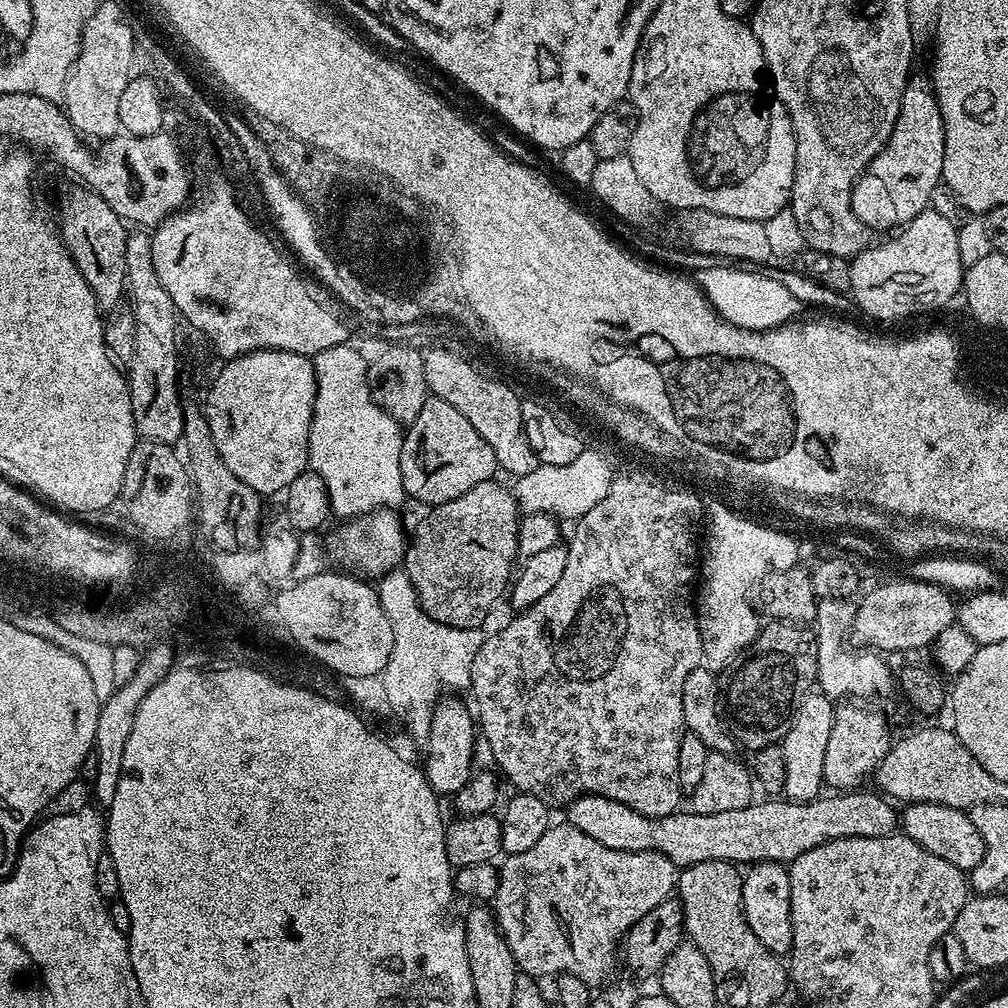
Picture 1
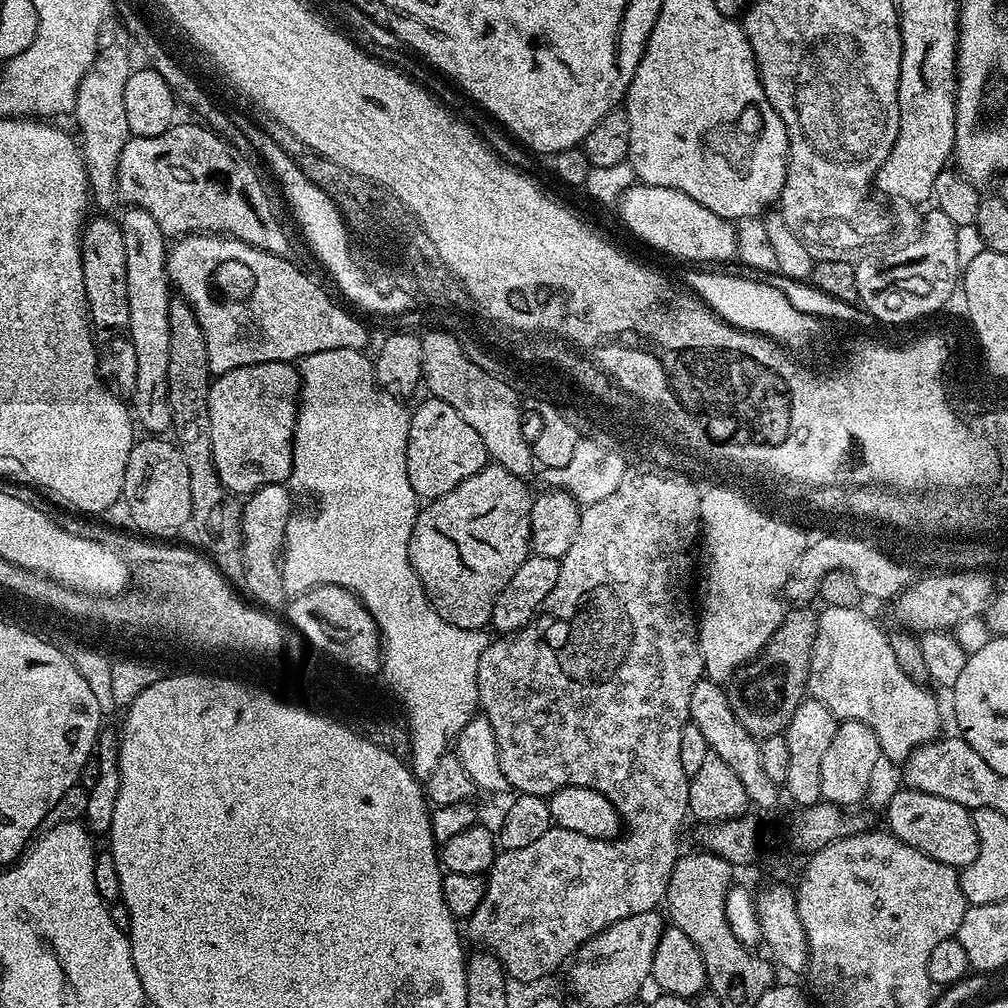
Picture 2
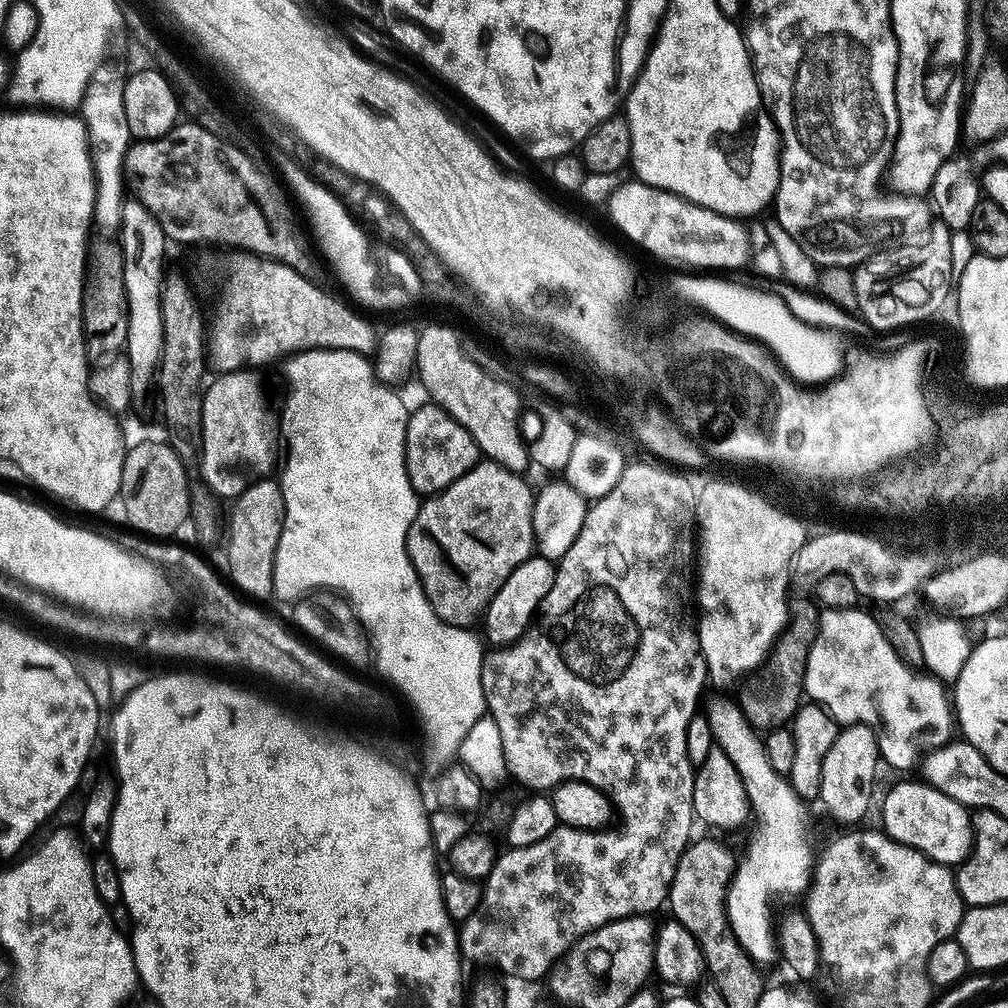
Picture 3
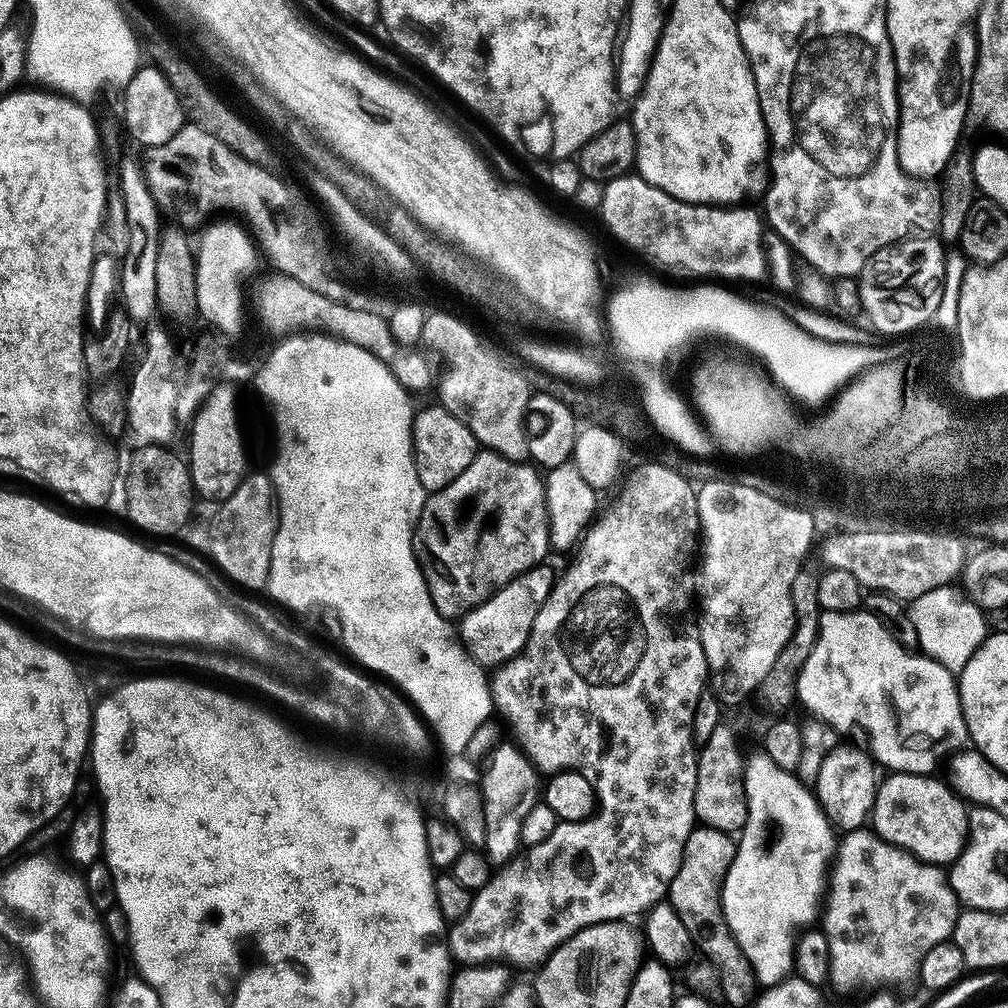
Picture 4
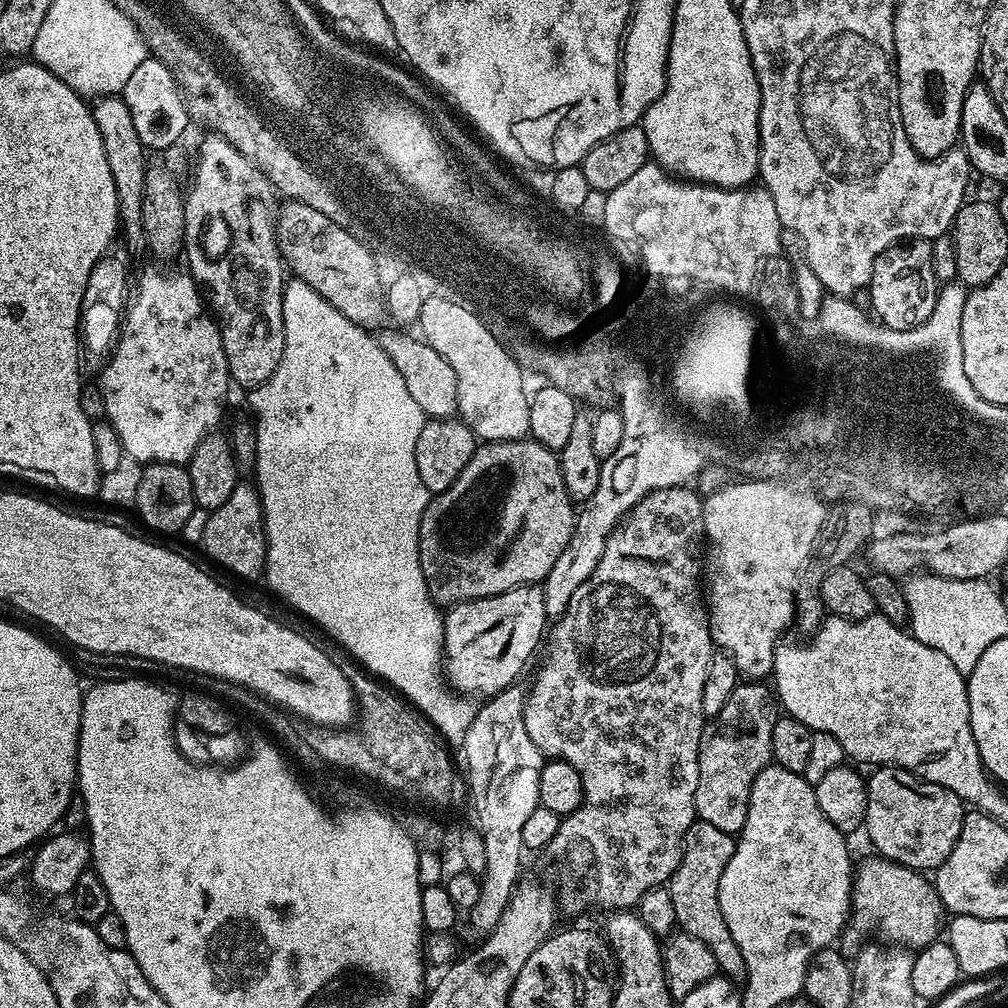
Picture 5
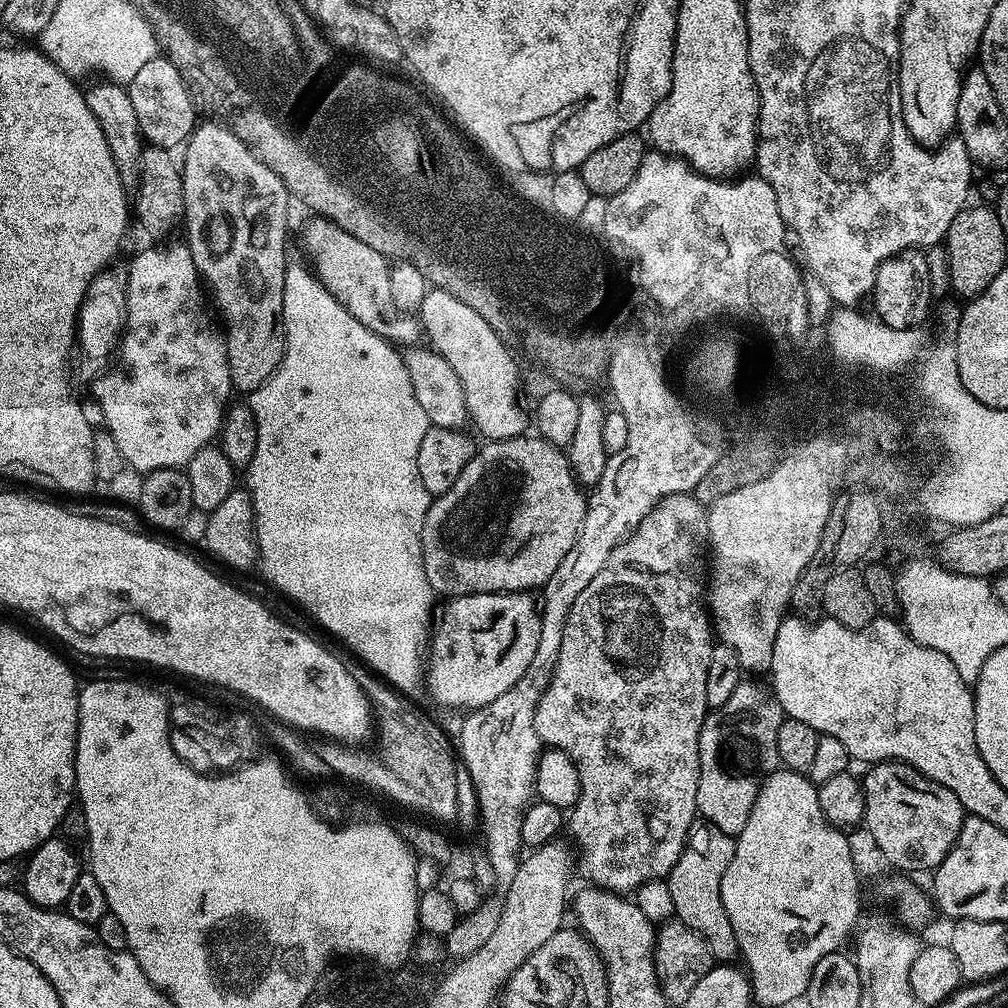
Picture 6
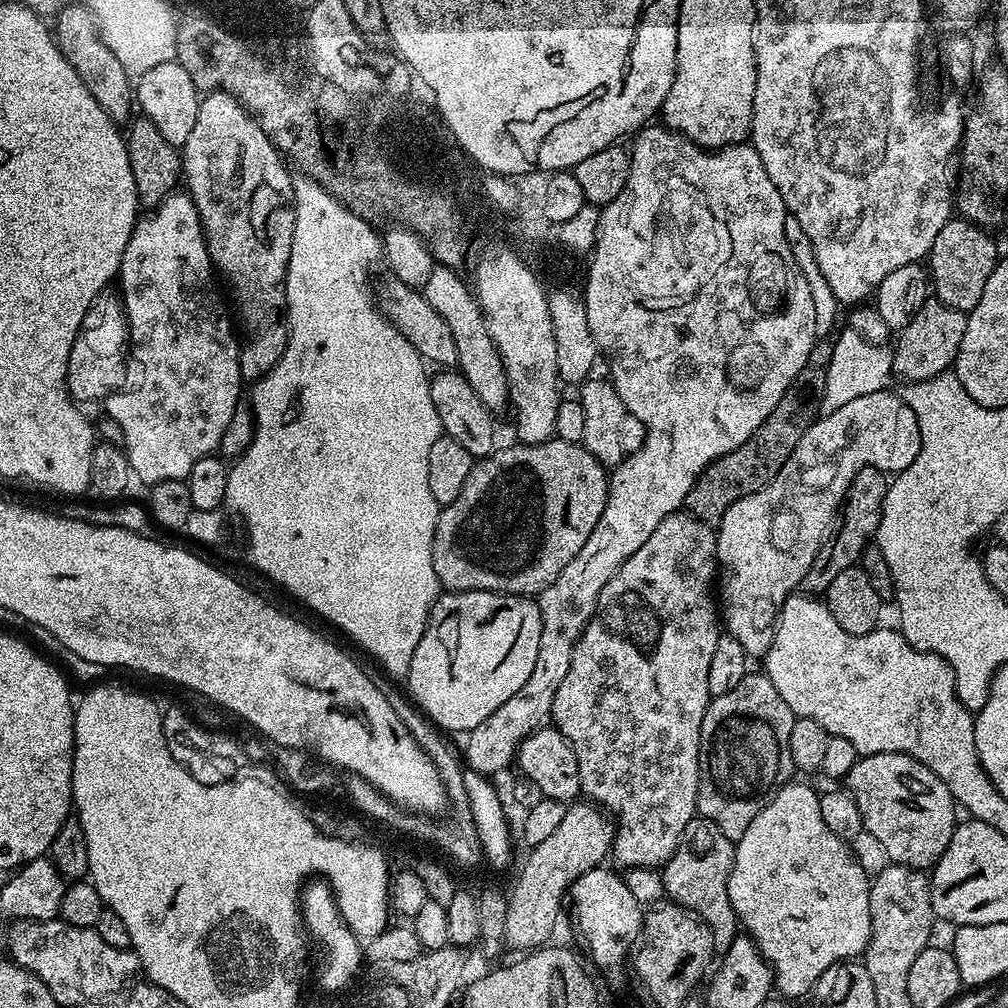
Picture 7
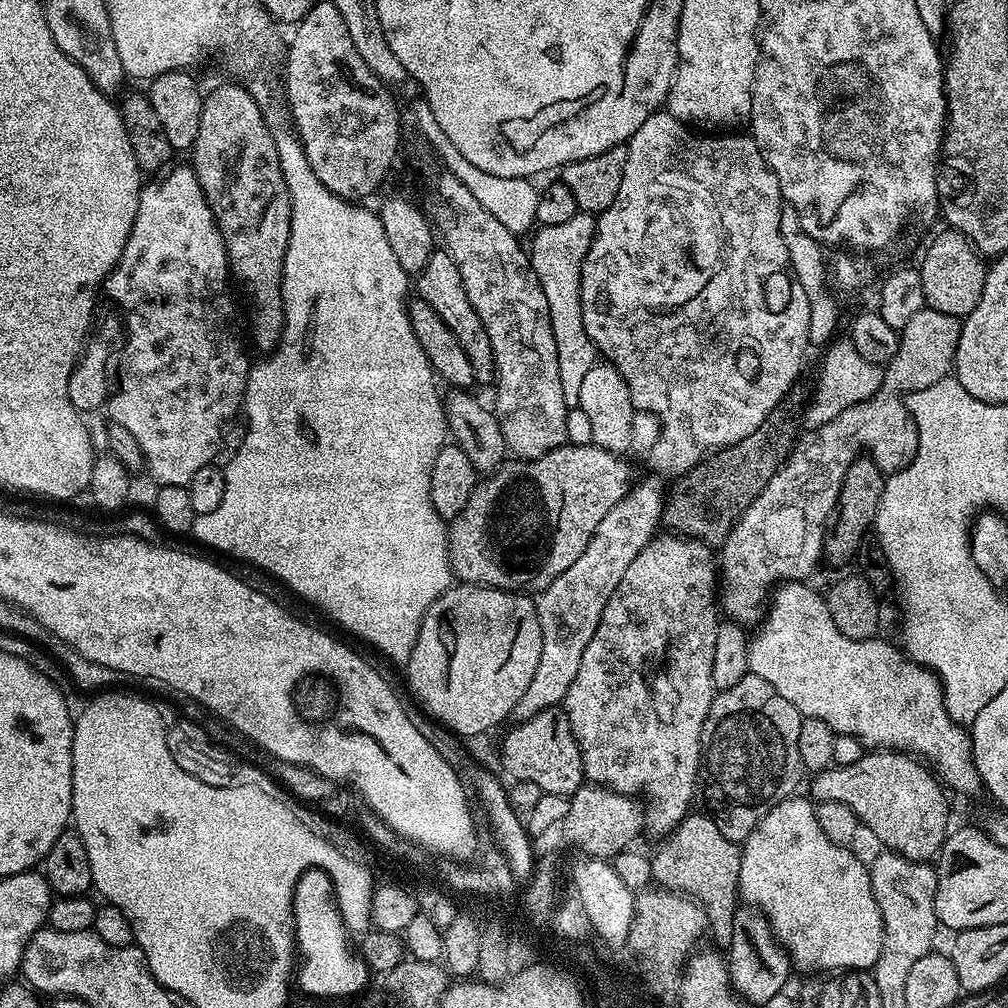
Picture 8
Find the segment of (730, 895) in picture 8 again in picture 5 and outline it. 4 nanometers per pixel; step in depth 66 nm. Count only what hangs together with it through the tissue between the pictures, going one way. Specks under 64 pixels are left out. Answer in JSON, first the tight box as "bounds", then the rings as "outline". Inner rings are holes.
{"bounds":[666,818,746,982],"outline":[[[699,818],[693,820],[684,835],[680,865],[674,870],[666,887],[670,902],[674,902],[677,925],[710,949],[717,969],[723,975],[740,982],[746,976],[742,950],[738,950],[738,942],[734,942],[734,934],[730,934],[730,926],[726,926],[726,918],[718,902],[718,882],[722,882],[722,870],[726,870],[726,862],[730,862],[735,849],[733,833],[718,830],[718,826],[710,826],[710,822]]]}

